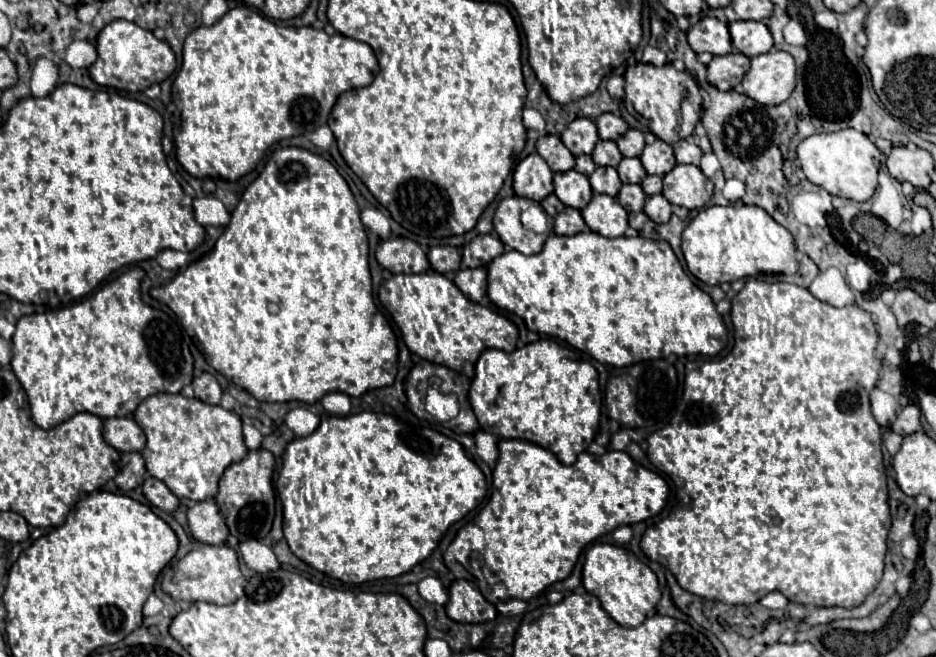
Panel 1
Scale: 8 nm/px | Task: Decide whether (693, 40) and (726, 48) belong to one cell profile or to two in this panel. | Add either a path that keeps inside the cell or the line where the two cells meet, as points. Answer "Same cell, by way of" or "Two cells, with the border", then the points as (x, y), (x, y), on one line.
Same cell, by way of (709, 46)

